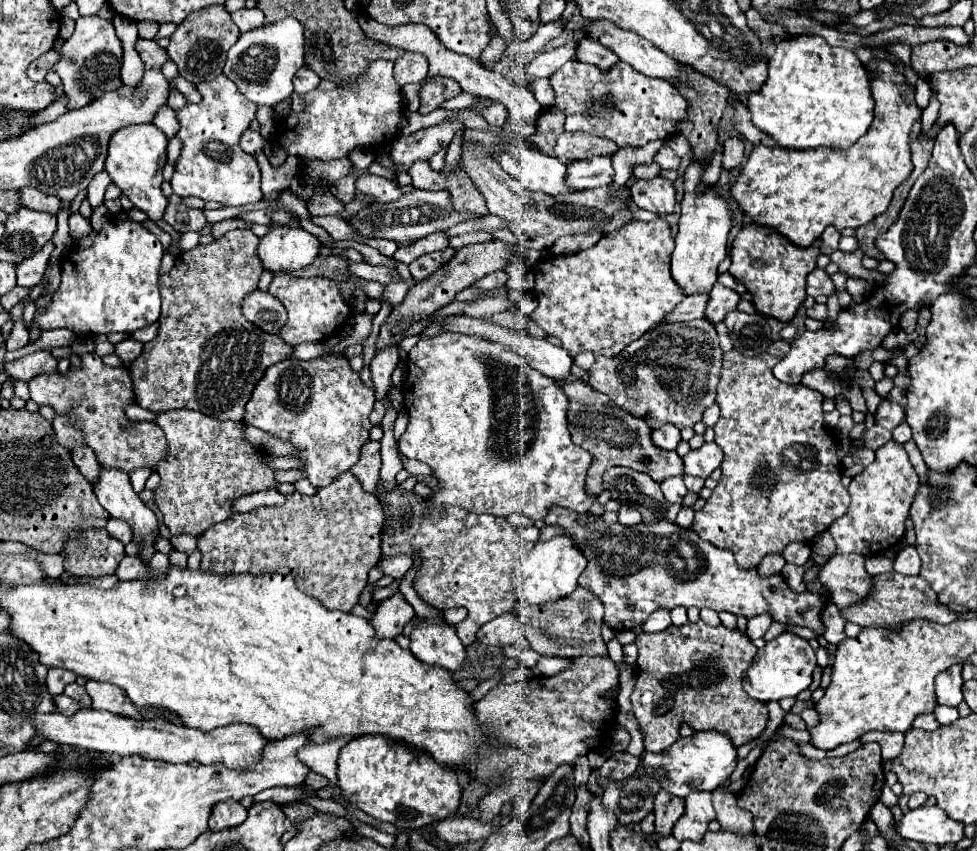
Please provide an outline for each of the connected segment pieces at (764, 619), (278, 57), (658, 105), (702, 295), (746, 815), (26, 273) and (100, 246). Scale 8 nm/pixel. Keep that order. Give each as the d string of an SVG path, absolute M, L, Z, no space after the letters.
M760 614L760 616L752 616L750 620L748 620L748 626L746 626L746 634L752 638L752 640L756 640L756 638L762 638L764 634L766 634L766 630L772 626L772 618L770 616L764 616L764 614Z
M296 18L280 20L278 24L262 26L252 32L240 34L238 42L228 50L224 74L236 88L256 106L278 106L292 92L292 78L304 66L304 28Z
M570 60L552 74L550 84L556 92L554 108L566 116L568 132L588 132L614 140L622 146L644 146L674 132L678 120L686 118L686 100L666 80L656 80L636 72L630 64L616 62L608 72Z
M694 292L692 296L686 296L676 310L664 318L664 322L684 322L684 320L696 320L704 318L704 308L708 304L708 292Z
M718 786L714 792L714 810L720 826L730 832L752 832L752 814L738 806L736 794L732 794L726 786Z
M48 240L48 244L44 244L44 248L40 252L36 252L36 256L20 262L16 266L16 278L18 278L18 286L24 286L24 288L34 288L42 274L44 274L44 268L48 264L48 258L54 250L54 242Z
M108 220L94 236L90 248L74 248L61 262L60 288L50 304L36 310L34 320L42 330L70 328L75 334L109 332L132 334L150 326L160 316L158 268L162 260L160 240L132 220Z

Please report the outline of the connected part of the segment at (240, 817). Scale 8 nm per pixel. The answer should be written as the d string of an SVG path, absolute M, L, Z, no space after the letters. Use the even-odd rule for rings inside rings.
M226 800L220 802L210 814L210 830L220 832L232 826L240 826L246 820L246 808L240 802Z

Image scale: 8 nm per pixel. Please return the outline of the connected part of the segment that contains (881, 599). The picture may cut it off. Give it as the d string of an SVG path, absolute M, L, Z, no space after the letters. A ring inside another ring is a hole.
M896 572L874 576L874 580L872 580L872 588L870 588L868 596L864 596L864 602L860 602L860 604L852 604L852 606L848 606L848 608L842 608L842 610L840 610L842 618L848 620L848 622L858 624L858 626L862 626L862 628L866 628L866 626L888 626L888 628L898 628L904 620L914 620L914 618L934 620L934 622L938 622L938 624L950 624L952 620L956 620L956 614L950 612L944 604L938 602L938 596L936 596L936 592L928 586L928 582L924 580L924 592L922 592L922 590L916 588L915 580L918 579L915 578L919 577L903 576Z

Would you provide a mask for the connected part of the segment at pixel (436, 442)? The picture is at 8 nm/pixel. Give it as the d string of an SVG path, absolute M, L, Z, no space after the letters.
M440 332L432 338L420 338L416 342L416 346L412 346L412 350L408 352L406 366L408 366L408 376L402 382L402 394L404 394L404 404L406 404L406 412L410 416L410 422L408 422L406 432L398 440L398 448L400 448L400 452L404 452L406 458L420 460L434 470L434 476L440 480L440 490L432 492L432 496L428 498L428 500L432 500L432 504L438 504L438 506L440 504L452 504L452 506L460 506L468 512L486 512L492 516L508 516L512 512L522 512L532 520L544 518L546 510L554 504L566 506L574 512L588 512L590 510L594 498L586 496L584 480L586 480L586 472L592 464L592 456L584 448L576 446L570 438L568 396L564 396L564 390L558 386L556 380L542 376L534 368L528 368L528 364L524 364L524 360L520 360L518 352L504 348L504 344L496 344L492 340L484 340L482 336L468 336L462 332Z

